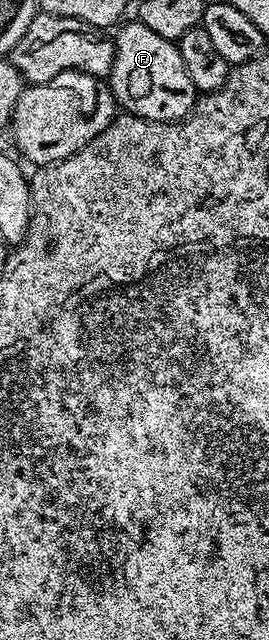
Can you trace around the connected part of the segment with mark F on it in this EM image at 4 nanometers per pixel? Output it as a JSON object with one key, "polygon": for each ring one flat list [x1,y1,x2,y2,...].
{"polygon":[[131,20,131,24,123,23,117,29,118,36,113,37,114,61,110,67,108,83,117,107,123,113,145,120,185,120,194,109,196,93,192,78,188,78,188,70,184,70,184,58,180,58,177,43,160,38,156,30,148,30,148,26,144,26,141,20]]}

